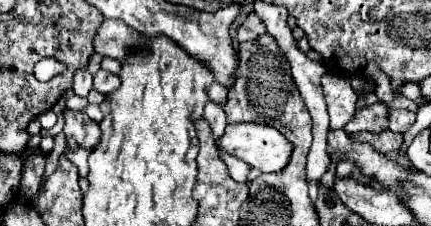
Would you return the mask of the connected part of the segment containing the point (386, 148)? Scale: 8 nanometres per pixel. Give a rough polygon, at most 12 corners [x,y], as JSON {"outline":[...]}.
{"outline":[[390,129],[374,133],[352,133],[352,141],[366,141],[378,153],[388,155],[402,147],[402,135]]}

